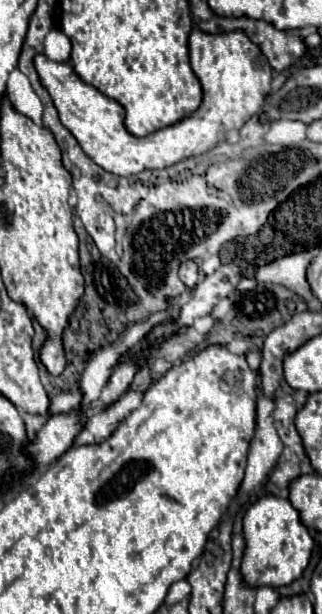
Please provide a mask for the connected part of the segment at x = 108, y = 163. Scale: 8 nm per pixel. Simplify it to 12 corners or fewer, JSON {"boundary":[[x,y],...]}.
{"boundary":[[242,31],[190,33],[204,93],[146,137],[72,65],[36,57],[62,125],[122,177],[198,157],[270,93],[268,59]]}

